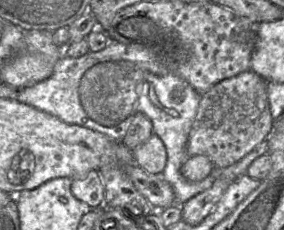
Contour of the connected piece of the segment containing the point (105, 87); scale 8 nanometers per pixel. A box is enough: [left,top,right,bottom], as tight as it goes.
[16,40,268,206]

